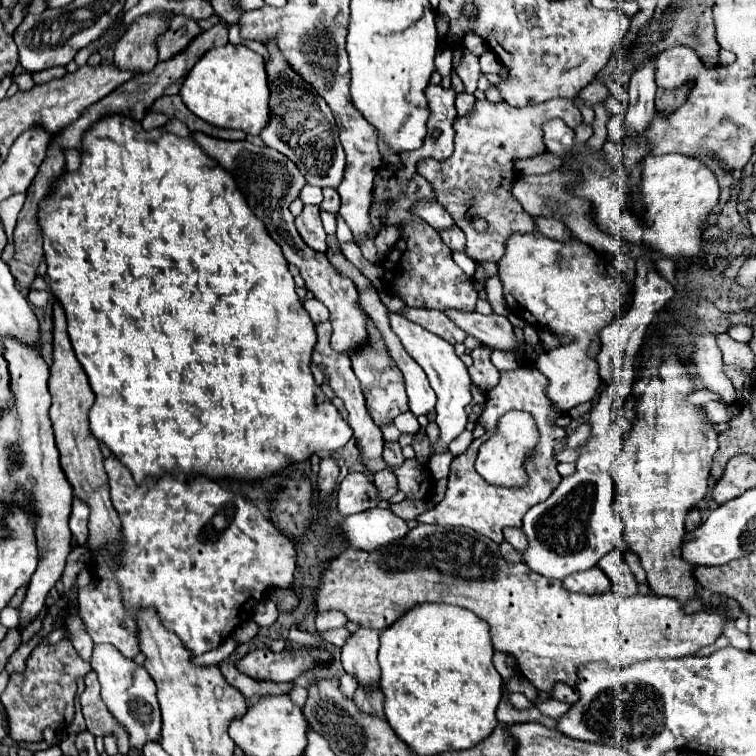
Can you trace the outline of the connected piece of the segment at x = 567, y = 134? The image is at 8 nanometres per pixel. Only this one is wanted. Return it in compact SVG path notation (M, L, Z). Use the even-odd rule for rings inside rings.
M549 119L543 125L543 143L549 153L565 155L573 149L573 129L569 129L561 119Z

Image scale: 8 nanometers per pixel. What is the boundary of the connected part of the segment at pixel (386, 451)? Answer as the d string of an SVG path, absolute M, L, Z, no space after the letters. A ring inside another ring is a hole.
M385 441L385 443L383 443L383 459L385 459L385 463L391 465L391 467L399 467L399 465L405 461L405 457L401 455L401 447L399 447L397 441L393 441L393 443Z

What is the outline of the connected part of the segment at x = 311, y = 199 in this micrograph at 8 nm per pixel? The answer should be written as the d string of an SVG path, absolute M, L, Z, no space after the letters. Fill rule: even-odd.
M305 185L303 193L301 193L301 199L303 199L303 203L315 203L315 205L319 205L321 203L321 189Z

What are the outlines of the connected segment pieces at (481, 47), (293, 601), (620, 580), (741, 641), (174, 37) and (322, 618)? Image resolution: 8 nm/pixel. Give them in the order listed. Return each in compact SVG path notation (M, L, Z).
M473 33L463 39L463 45L465 45L473 55L477 55L477 57L481 57L481 55L487 51L485 41L481 41L481 37L479 37L479 35L473 35Z
M279 589L279 591L273 593L271 599L277 603L281 613L291 613L299 605L299 599L297 599L297 595L291 589Z
M611 549L605 557L601 557L601 561L597 563L599 569L603 569L613 585L613 591L619 595L635 595L635 593L645 593L649 591L647 585L641 585L635 581L629 565L625 563L625 557L621 553L621 549Z
M727 613L729 615L729 619L727 619L727 625L725 625L725 637L731 641L731 645L735 647L735 649L741 649L741 651L749 651L751 649L751 645L749 645L749 637L747 635L743 635L741 631L737 631L737 627L735 627L735 619L731 617L731 613Z
M175 15L171 19L171 25L169 25L167 33L163 33L157 39L159 61L167 61L169 57L181 53L201 33L203 33L203 29L197 25L197 21L193 21L185 15Z
M341 611L317 613L317 619L315 619L317 631L325 631L325 629L333 629L333 627L345 627L345 623L347 623L347 617Z

